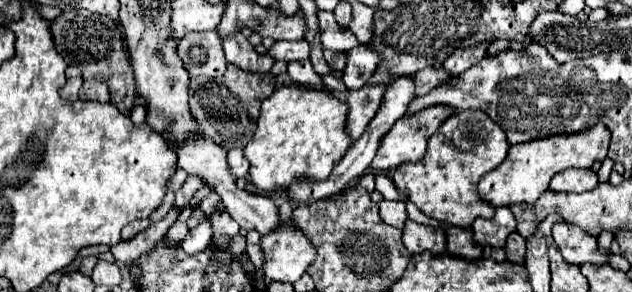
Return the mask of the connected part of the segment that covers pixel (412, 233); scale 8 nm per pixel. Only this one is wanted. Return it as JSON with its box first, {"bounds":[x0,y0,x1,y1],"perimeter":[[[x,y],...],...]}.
{"bounds":[403,221,447,255],"perimeter":[[[407,221],[403,227],[403,245],[411,255],[417,255],[421,251],[431,251],[433,255],[445,253],[447,239],[443,227],[429,227],[415,221]]]}

